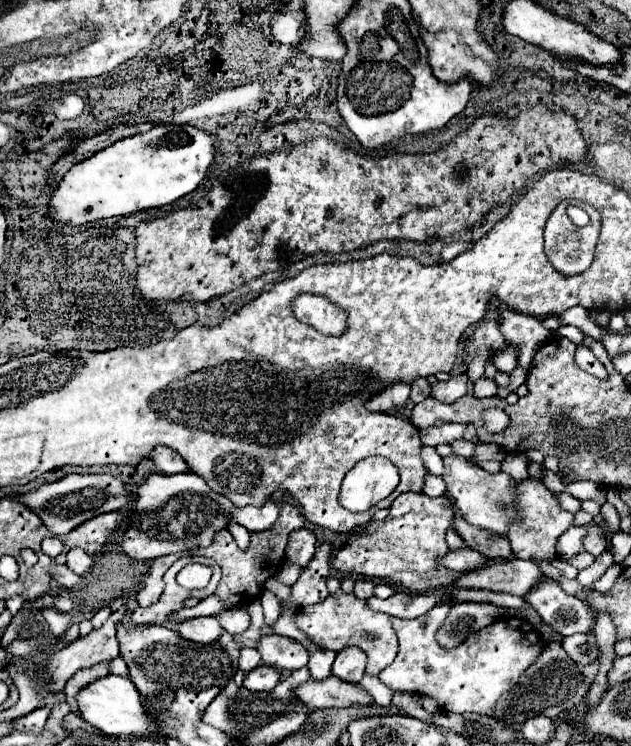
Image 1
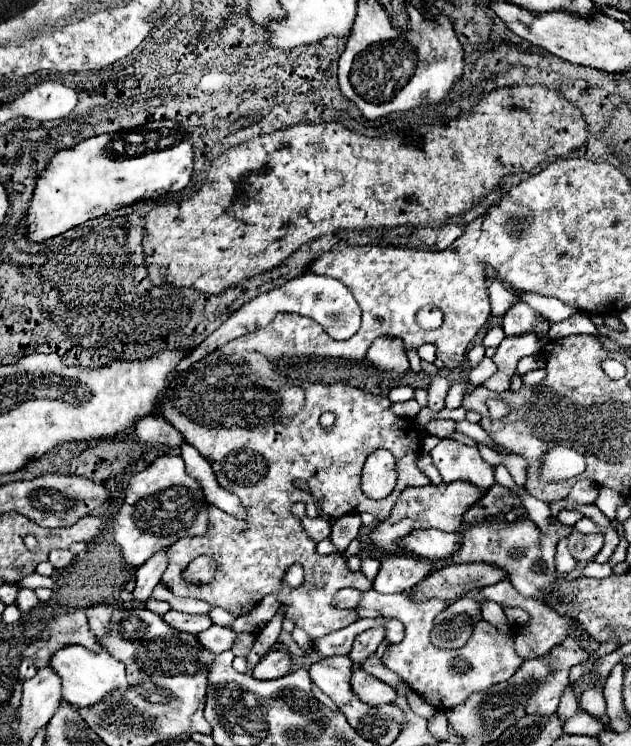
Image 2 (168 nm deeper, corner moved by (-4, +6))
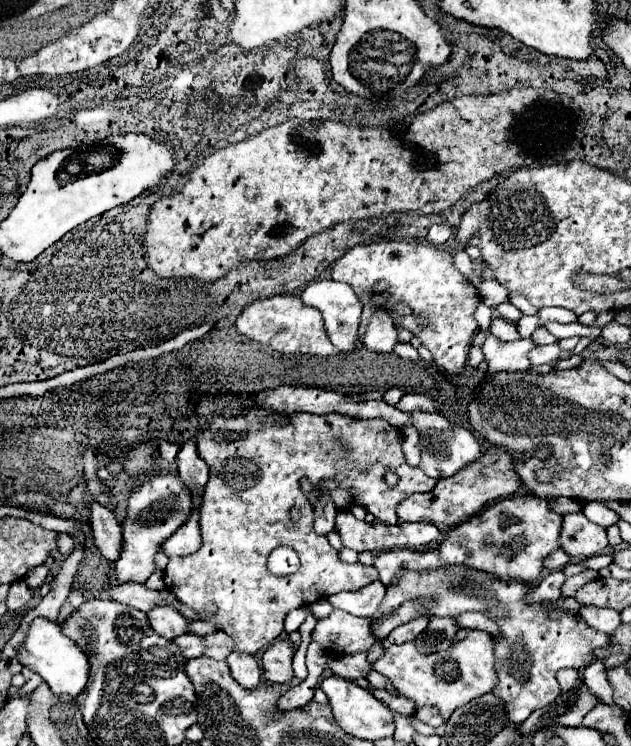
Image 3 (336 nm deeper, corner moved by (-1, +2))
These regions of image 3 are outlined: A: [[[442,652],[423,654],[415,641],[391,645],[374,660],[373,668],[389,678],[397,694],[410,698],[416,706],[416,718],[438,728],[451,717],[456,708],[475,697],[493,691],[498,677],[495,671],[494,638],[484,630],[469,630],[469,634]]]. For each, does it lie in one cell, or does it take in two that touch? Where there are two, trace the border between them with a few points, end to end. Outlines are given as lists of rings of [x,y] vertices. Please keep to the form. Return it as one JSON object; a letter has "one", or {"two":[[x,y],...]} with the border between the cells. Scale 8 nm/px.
{"A":{"two":[[416,709],[421,706],[434,706],[444,721]]}}

